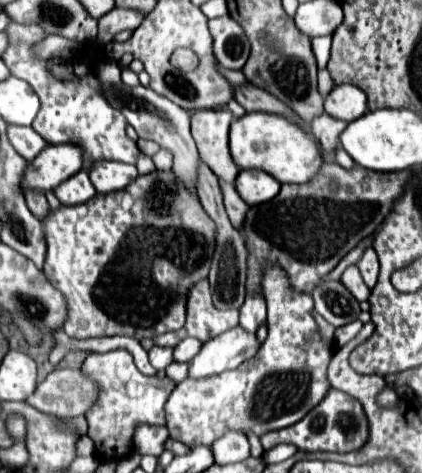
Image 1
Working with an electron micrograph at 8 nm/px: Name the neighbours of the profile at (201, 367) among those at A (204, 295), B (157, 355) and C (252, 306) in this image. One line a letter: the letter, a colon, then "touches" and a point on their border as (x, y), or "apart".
A: touches (221, 333)
B: apart
C: touches (245, 331)

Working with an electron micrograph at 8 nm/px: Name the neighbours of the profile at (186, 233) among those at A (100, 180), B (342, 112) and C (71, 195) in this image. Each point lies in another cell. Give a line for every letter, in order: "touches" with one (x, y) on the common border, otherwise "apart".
A: touches (118, 189)
B: apart
C: touches (79, 203)

